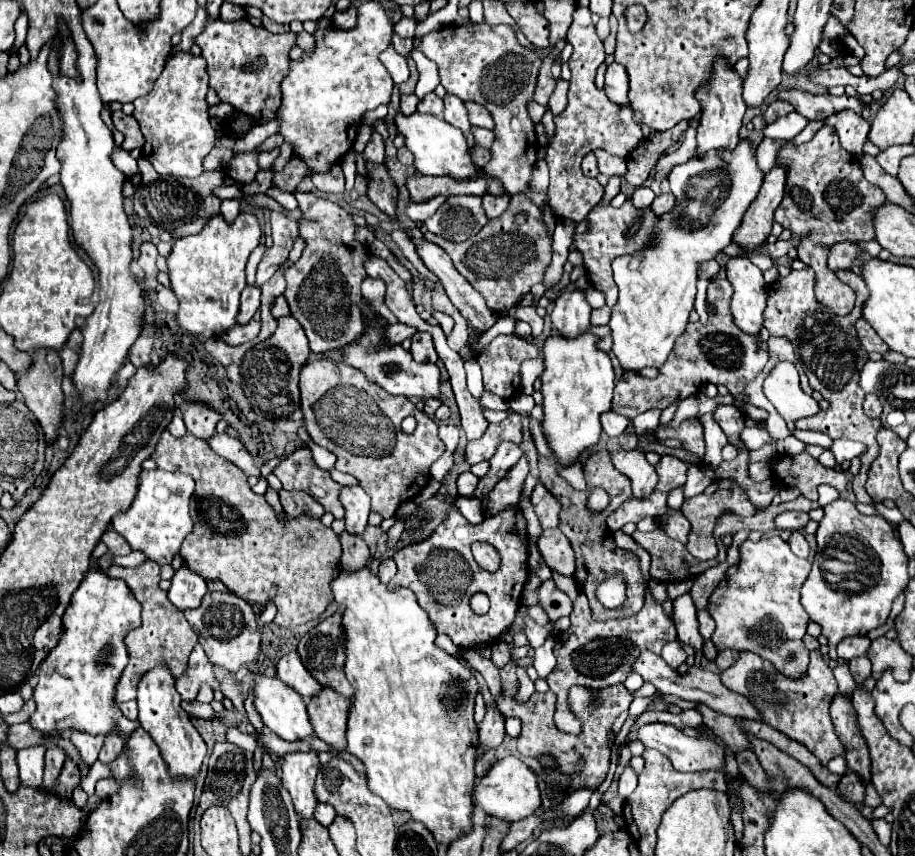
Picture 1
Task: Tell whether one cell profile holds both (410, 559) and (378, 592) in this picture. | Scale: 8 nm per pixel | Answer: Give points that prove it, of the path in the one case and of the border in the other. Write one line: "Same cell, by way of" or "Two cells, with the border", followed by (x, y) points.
Two cells, with the border (388, 584), (392, 589), (394, 587), (405, 587), (412, 590), (417, 597), (419, 606), (423, 608), (429, 615), (431, 622), (437, 627), (438, 634)

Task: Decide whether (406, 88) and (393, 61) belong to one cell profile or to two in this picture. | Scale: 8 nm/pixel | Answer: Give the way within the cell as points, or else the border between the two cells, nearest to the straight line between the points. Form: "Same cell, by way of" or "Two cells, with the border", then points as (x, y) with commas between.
Two cells, with the border (398, 85), (402, 84), (403, 82), (406, 82), (410, 76), (410, 70), (406, 58)

